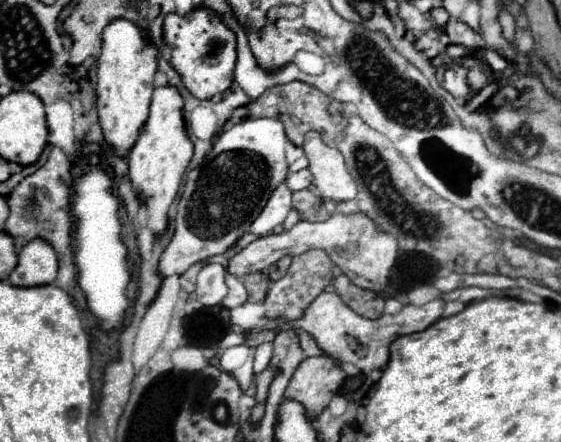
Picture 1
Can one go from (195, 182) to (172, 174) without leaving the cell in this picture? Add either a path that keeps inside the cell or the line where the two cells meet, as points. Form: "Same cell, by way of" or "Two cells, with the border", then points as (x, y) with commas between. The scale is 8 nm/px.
Two cells, with the border (175, 205), (176, 201), (178, 200), (180, 191), (182, 190), (182, 185), (184, 184), (184, 178), (187, 172)

